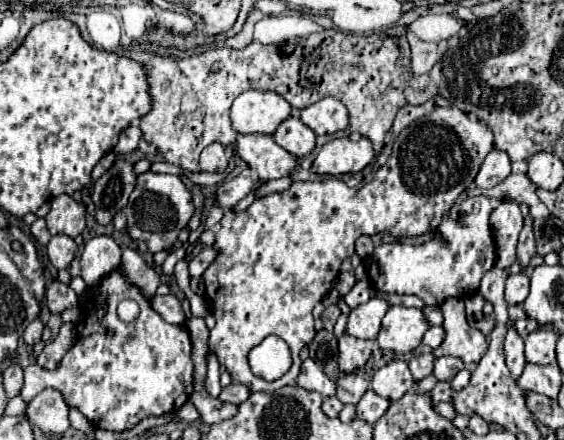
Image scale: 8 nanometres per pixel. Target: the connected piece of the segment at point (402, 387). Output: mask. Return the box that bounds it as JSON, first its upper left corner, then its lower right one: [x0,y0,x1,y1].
[370,361,414,401]

